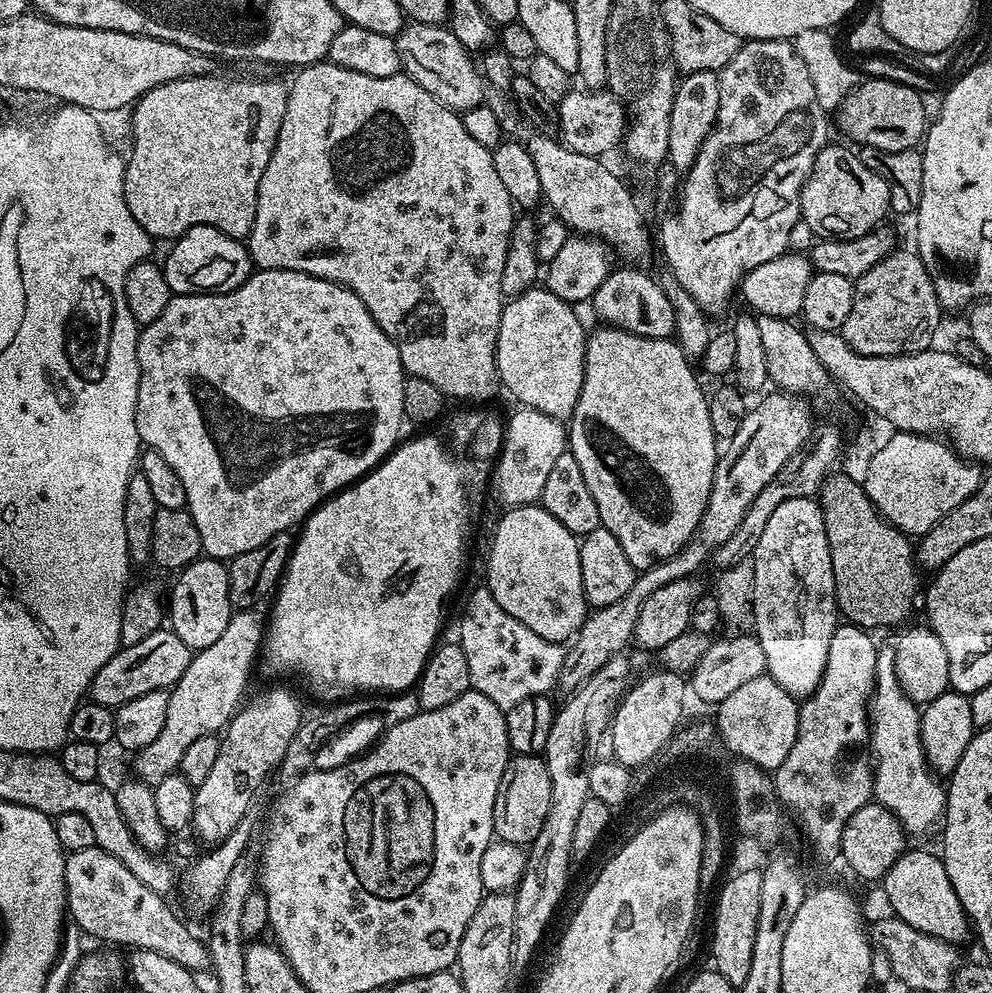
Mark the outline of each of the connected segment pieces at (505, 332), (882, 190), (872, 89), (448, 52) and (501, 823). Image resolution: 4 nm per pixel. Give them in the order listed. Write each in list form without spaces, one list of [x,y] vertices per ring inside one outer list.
[[[533,286],[522,294],[511,297],[505,303],[498,322],[496,339],[496,365],[501,385],[523,407],[533,408],[542,414],[564,422],[571,417],[574,406],[578,406],[578,394],[582,394],[584,377],[584,355],[586,354],[586,327],[576,317],[577,309],[543,286]]]
[[[835,142],[825,144],[814,158],[814,166],[800,191],[800,219],[809,224],[813,237],[862,238],[881,227],[885,223],[884,215],[889,215],[890,190],[886,190],[886,182],[874,170],[866,170],[859,155],[848,148]]]
[[[861,79],[852,93],[840,103],[834,113],[834,124],[841,128],[853,145],[860,148],[877,148],[878,150],[906,150],[916,148],[926,135],[926,125],[930,116],[924,113],[924,100],[908,84],[899,84],[896,80]]]
[[[409,23],[395,37],[398,46],[398,58],[401,69],[411,76],[422,90],[434,94],[438,102],[442,102],[453,112],[463,114],[474,106],[485,103],[486,81],[481,69],[474,61],[473,53],[458,42],[451,27],[439,24]]]
[[[513,755],[509,759],[506,770],[502,774],[502,782],[498,782],[498,798],[494,802],[494,826],[492,827],[496,840],[504,840],[507,843],[531,846],[534,838],[545,821],[546,812],[550,806],[550,776],[543,757]]]

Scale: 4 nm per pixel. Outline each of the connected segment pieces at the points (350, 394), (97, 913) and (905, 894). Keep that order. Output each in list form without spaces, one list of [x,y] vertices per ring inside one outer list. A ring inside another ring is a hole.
[[[261,268],[253,271],[242,286],[229,292],[209,292],[195,296],[173,295],[171,302],[154,318],[154,322],[143,325],[138,338],[138,402],[136,403],[136,425],[141,445],[162,454],[166,462],[182,478],[186,489],[188,507],[186,511],[198,526],[198,538],[202,538],[202,552],[205,557],[221,562],[231,562],[246,550],[255,550],[262,542],[279,532],[287,532],[303,525],[304,521],[324,503],[325,500],[343,492],[345,488],[364,479],[401,439],[400,427],[406,424],[402,390],[406,373],[398,346],[374,322],[370,310],[350,290],[322,278],[314,278],[305,272],[289,268]]]
[[[91,848],[90,850],[78,850],[67,853],[64,862],[64,895],[66,897],[66,912],[77,929],[85,937],[93,936],[96,940],[105,940],[105,945],[120,946],[125,944],[128,950],[145,948],[154,950],[158,954],[171,958],[173,962],[178,962],[178,966],[189,968],[194,974],[209,967],[209,954],[207,943],[203,939],[196,937],[182,921],[176,917],[176,912],[167,903],[165,897],[160,896],[150,886],[142,886],[126,866],[118,858],[114,858],[106,850],[101,848]]]
[[[906,850],[900,855],[898,862],[890,866],[882,887],[884,896],[892,907],[889,909],[902,922],[914,926],[914,930],[922,930],[922,934],[930,934],[955,945],[967,938],[968,928],[970,929],[968,915],[962,902],[958,902],[958,894],[954,894],[948,867],[937,853],[935,856],[932,852]]]

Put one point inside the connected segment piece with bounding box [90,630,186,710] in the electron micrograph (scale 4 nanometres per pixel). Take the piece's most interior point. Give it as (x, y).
(141, 669)

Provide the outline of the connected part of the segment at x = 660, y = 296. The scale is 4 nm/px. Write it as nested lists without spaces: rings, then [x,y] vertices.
[[[613,267],[606,282],[602,282],[602,286],[598,286],[598,290],[590,301],[590,307],[596,311],[596,316],[600,319],[597,321],[614,328],[621,328],[630,334],[638,334],[642,338],[666,340],[675,337],[675,308],[666,298],[659,279],[655,275],[647,276],[640,268],[643,267]]]

